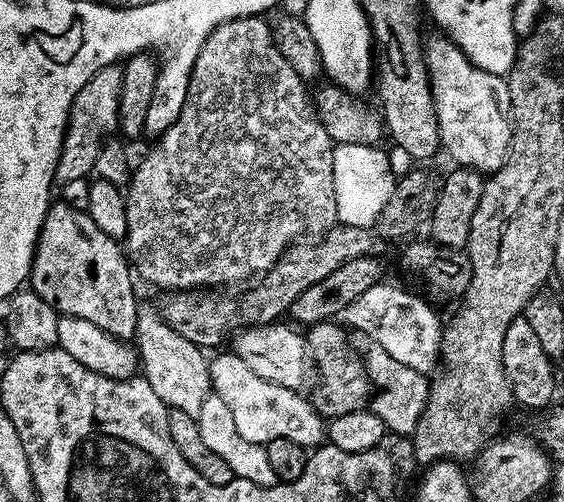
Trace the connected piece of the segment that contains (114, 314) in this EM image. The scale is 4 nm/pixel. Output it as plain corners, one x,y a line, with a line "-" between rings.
62,201
52,202
47,216
40,222
41,233
33,245
31,256
30,290
40,295
54,307
60,316
72,315
85,321
93,321
97,329
109,333
114,339
130,340
135,334
139,303
131,288
133,271
124,248
110,239
93,221
93,217
81,209
73,209

